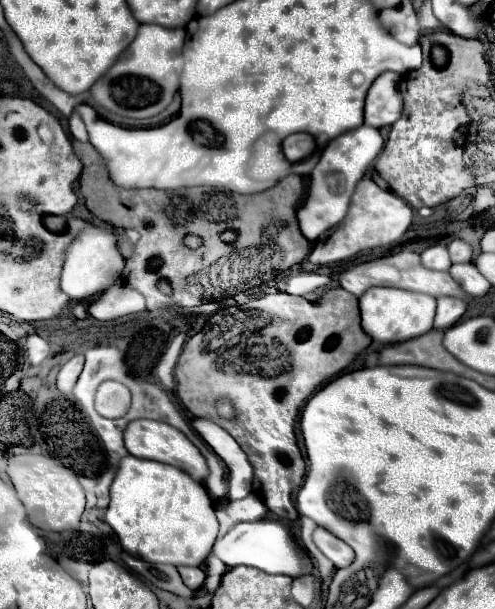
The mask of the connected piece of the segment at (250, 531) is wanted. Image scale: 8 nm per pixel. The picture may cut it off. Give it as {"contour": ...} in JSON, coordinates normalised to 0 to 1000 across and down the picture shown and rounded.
{"contour":[[[527,852],[511,859],[475,859],[451,882],[434,888],[430,905],[459,931],[503,928],[503,931],[531,934],[539,941],[564,941],[564,944],[584,944],[584,947],[624,944],[632,938],[624,911],[600,895],[584,869],[576,869],[560,856]]]}

